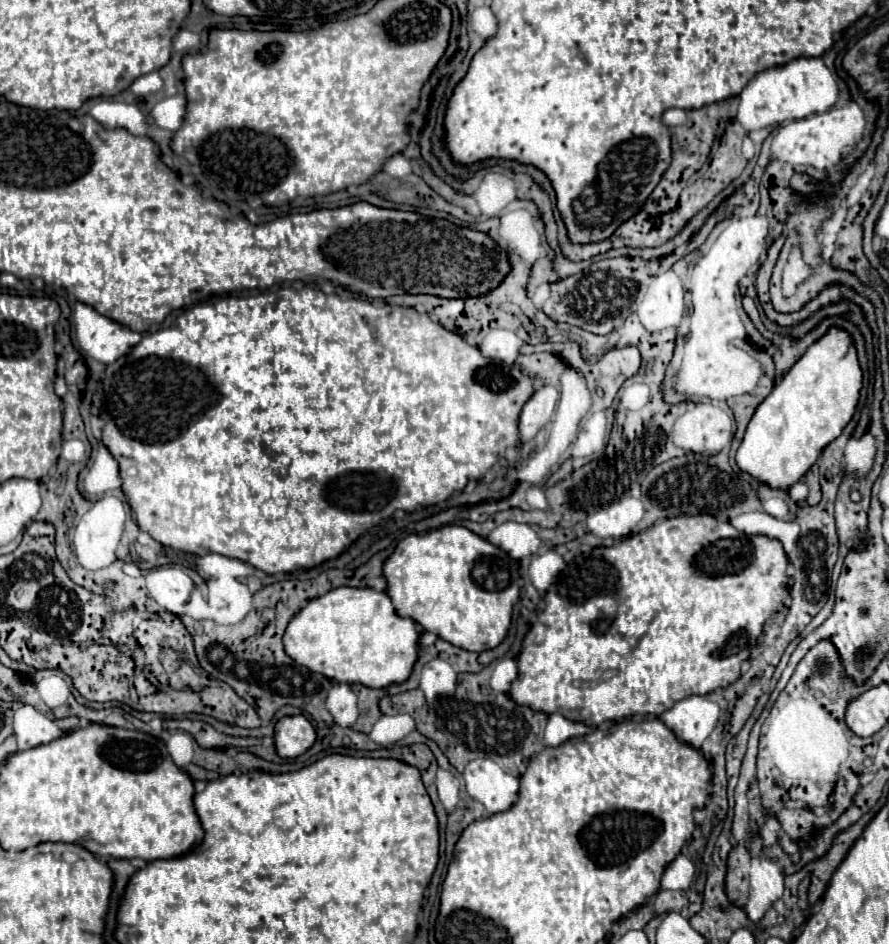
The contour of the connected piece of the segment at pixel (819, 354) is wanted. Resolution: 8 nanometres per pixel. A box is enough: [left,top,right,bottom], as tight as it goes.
[735,329,863,491]

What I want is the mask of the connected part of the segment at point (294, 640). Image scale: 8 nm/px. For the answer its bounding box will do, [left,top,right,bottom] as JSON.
[285,587,419,687]

